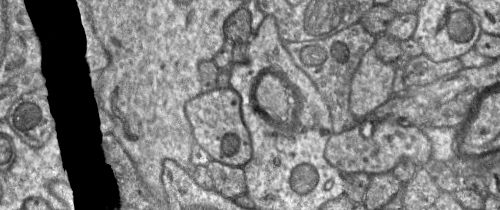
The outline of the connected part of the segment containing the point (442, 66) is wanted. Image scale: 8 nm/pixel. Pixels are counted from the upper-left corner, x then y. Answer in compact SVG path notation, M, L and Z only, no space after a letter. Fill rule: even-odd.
M422 53L407 62L404 67L403 82L406 88L427 85L462 68L459 58L434 62Z

